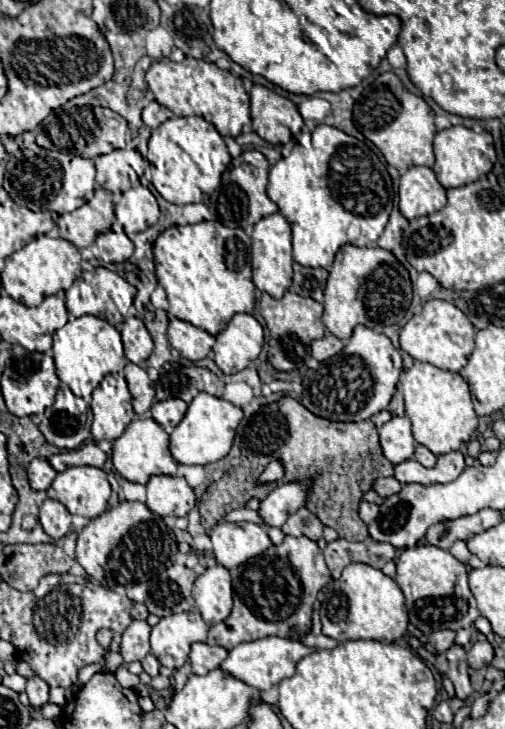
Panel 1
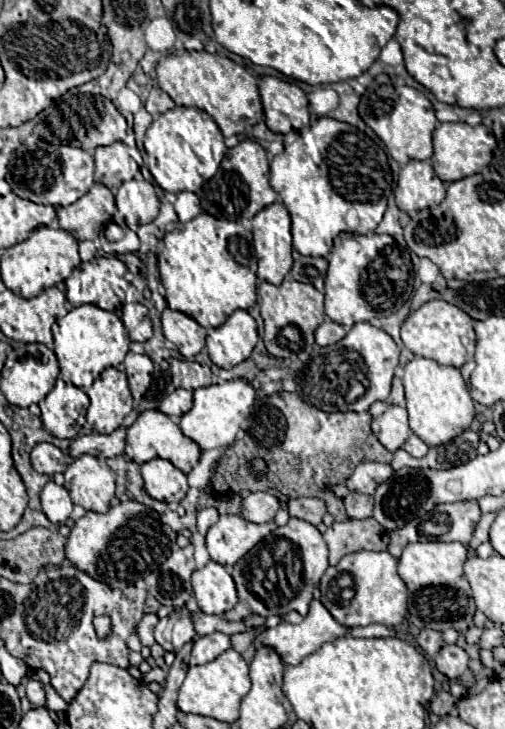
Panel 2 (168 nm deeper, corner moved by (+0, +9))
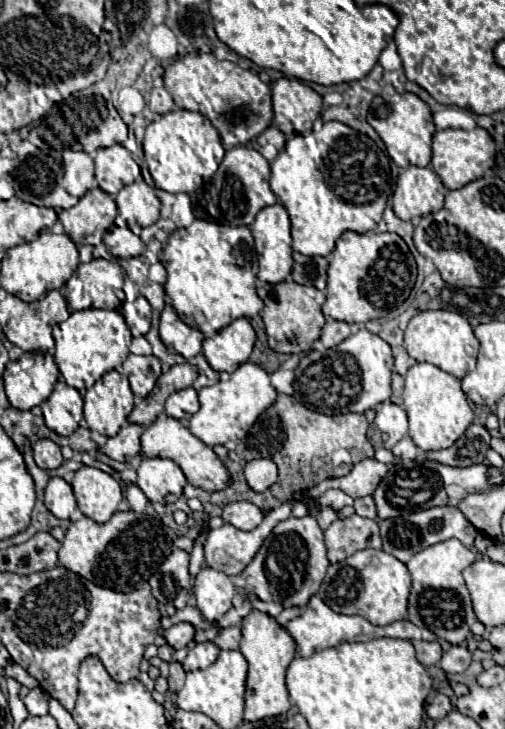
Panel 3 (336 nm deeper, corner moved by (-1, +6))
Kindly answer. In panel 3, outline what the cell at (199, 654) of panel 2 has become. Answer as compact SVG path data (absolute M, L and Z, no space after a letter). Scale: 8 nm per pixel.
M210 641L194 643L194 645L190 645L188 655L186 655L186 659L182 661L182 667L184 667L184 671L206 669L206 667L210 667L210 665L216 661L218 653L220 653L220 649L218 649L214 643L210 643Z

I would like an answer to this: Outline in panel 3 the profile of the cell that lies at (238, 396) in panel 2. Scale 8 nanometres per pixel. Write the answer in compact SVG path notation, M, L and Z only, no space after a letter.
M258 363L240 365L226 381L218 381L212 387L200 389L200 411L192 415L188 429L206 445L226 445L242 439L254 425L258 415L276 401L276 389L270 385L270 373Z

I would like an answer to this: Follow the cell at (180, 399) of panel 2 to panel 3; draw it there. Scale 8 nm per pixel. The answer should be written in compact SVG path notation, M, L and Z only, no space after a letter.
M194 387L176 391L166 401L166 415L178 421L188 421L198 409L200 409L200 403L198 403L198 393Z

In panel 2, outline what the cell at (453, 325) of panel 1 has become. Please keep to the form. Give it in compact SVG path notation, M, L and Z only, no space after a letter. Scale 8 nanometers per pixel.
M429 300L421 308L417 308L401 326L401 340L405 348L409 348L415 356L431 358L439 364L449 364L461 368L475 350L475 332L473 332L473 318L465 314L455 304L445 300Z

